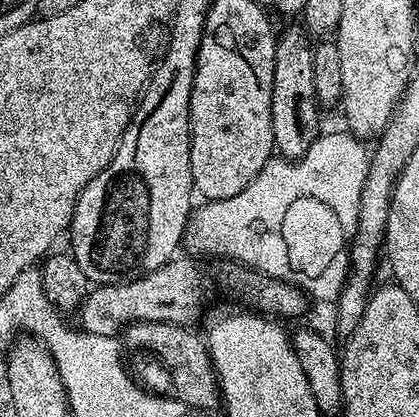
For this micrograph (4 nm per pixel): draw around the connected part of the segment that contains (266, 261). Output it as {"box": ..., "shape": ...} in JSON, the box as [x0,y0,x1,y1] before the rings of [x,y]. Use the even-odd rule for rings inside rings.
{"box":[184,132,371,278],"shape":[[[349,132],[343,134],[319,133],[318,138],[304,152],[300,160],[287,160],[281,156],[271,157],[264,168],[236,196],[228,200],[203,201],[202,207],[195,209],[190,215],[190,221],[186,223],[184,235],[185,245],[191,246],[194,250],[203,250],[206,254],[227,254],[230,258],[239,258],[241,265],[246,268],[253,268],[257,273],[272,278],[272,272],[282,270],[284,264],[284,244],[282,238],[276,234],[276,228],[280,226],[280,212],[284,212],[286,204],[290,200],[296,200],[300,194],[314,194],[314,196],[328,196],[324,200],[330,200],[330,196],[340,196],[342,202],[346,202],[346,196],[356,198],[352,192],[352,182],[360,186],[360,193],[364,189],[364,182],[368,177],[368,170],[371,155],[367,146],[360,138]],[[286,176],[286,196],[284,206],[280,210],[280,186]]]}

